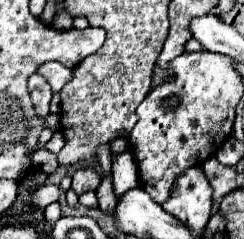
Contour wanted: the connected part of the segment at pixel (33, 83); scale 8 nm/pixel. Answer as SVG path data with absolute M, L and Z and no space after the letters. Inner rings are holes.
M32 74L32 76L28 78L28 90L30 90L30 94L32 94L32 104L34 104L36 114L38 114L40 118L46 116L46 114L48 114L48 104L50 104L50 100L52 100L52 90L50 90L48 82L46 82L42 76Z

